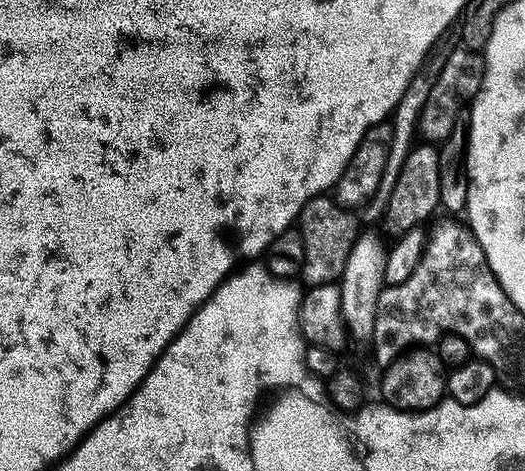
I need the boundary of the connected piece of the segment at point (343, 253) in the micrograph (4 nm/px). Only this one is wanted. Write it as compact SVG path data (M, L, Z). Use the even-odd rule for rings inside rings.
M333 196L313 197L302 209L296 227L304 239L304 267L300 274L307 286L333 285L341 282L342 272L348 263L348 255L356 243L360 232L355 214L342 208Z

